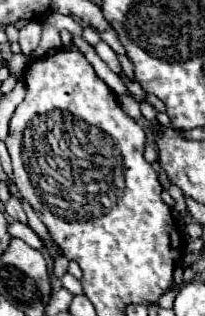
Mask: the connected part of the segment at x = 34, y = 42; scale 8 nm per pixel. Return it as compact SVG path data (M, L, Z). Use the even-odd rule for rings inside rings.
M30 21L26 27L22 27L18 43L24 55L32 55L40 43L40 25L36 21Z

